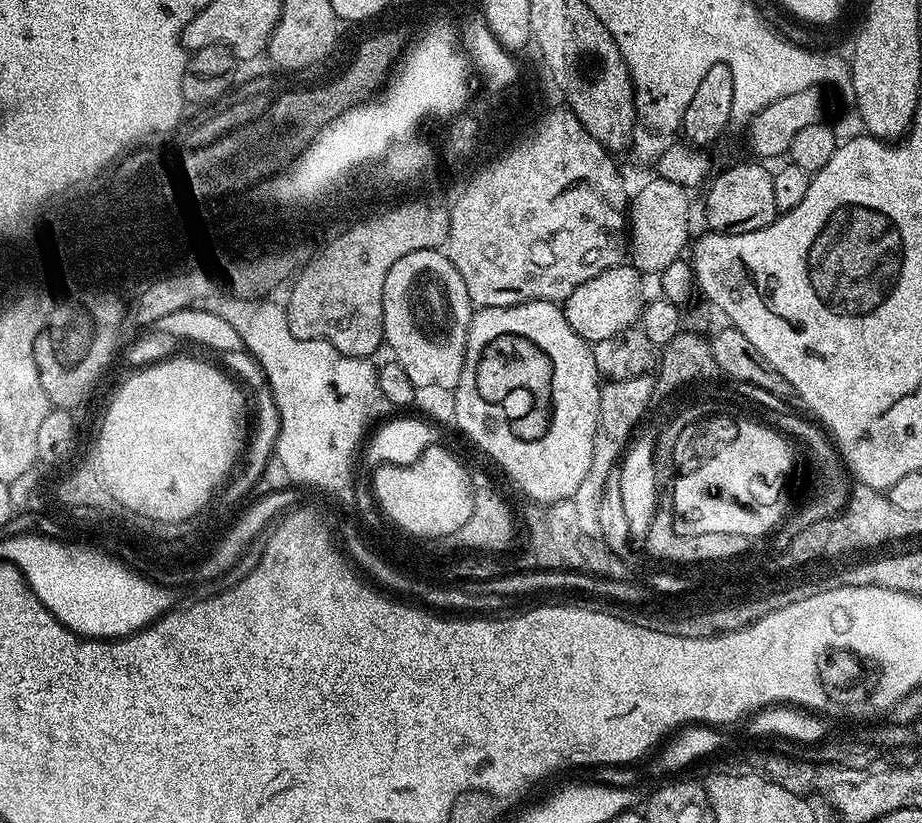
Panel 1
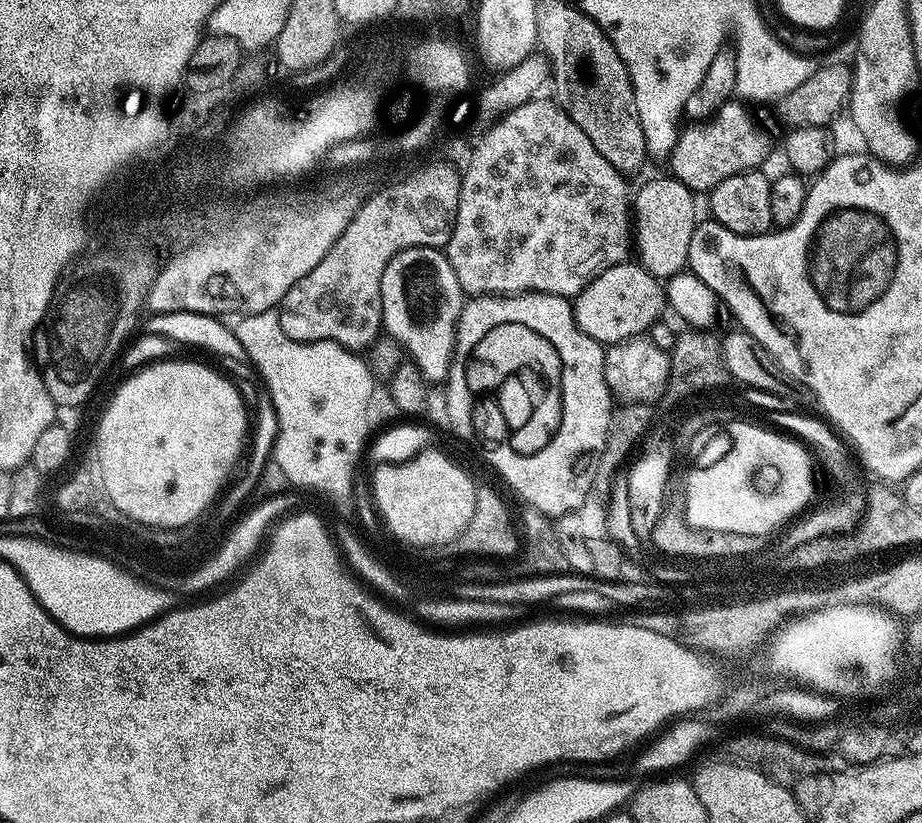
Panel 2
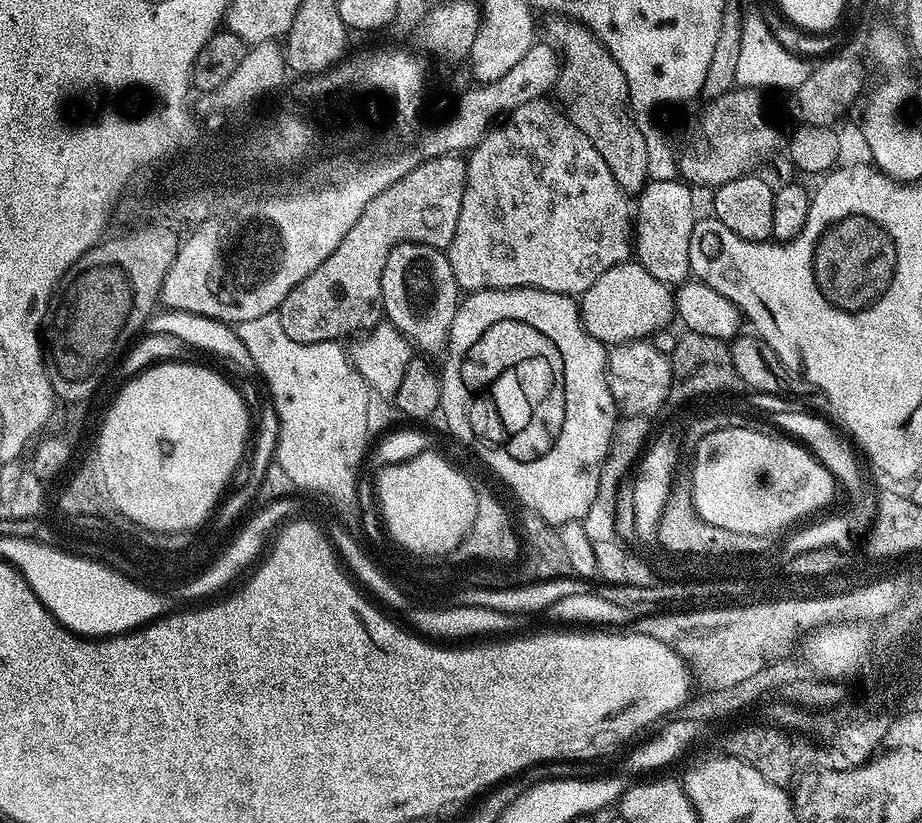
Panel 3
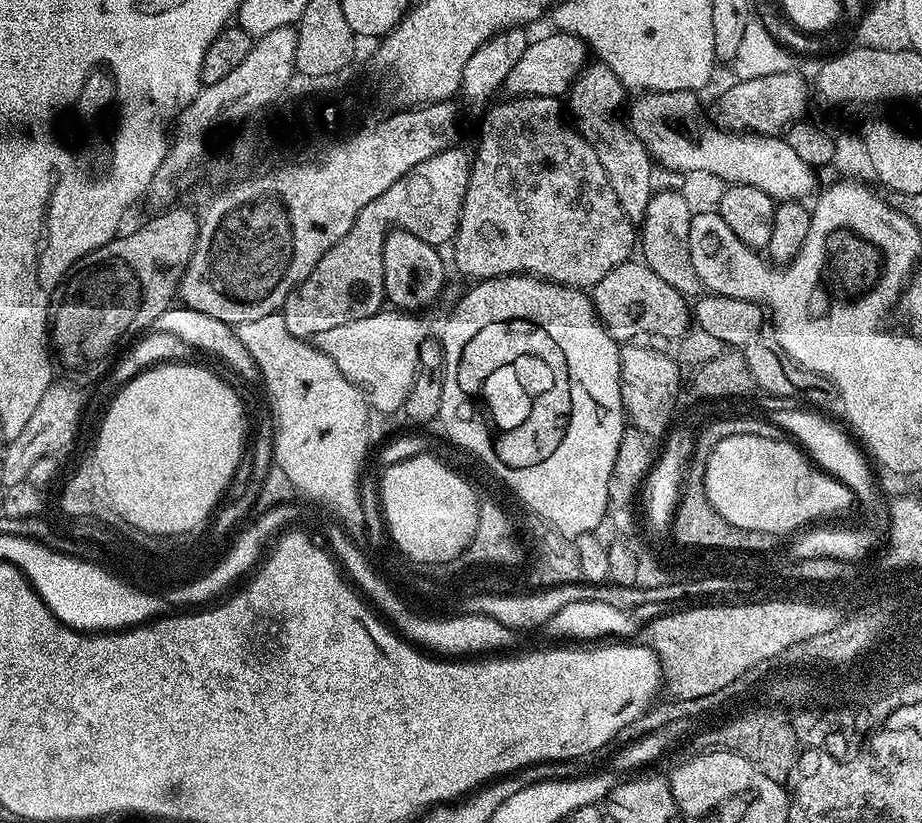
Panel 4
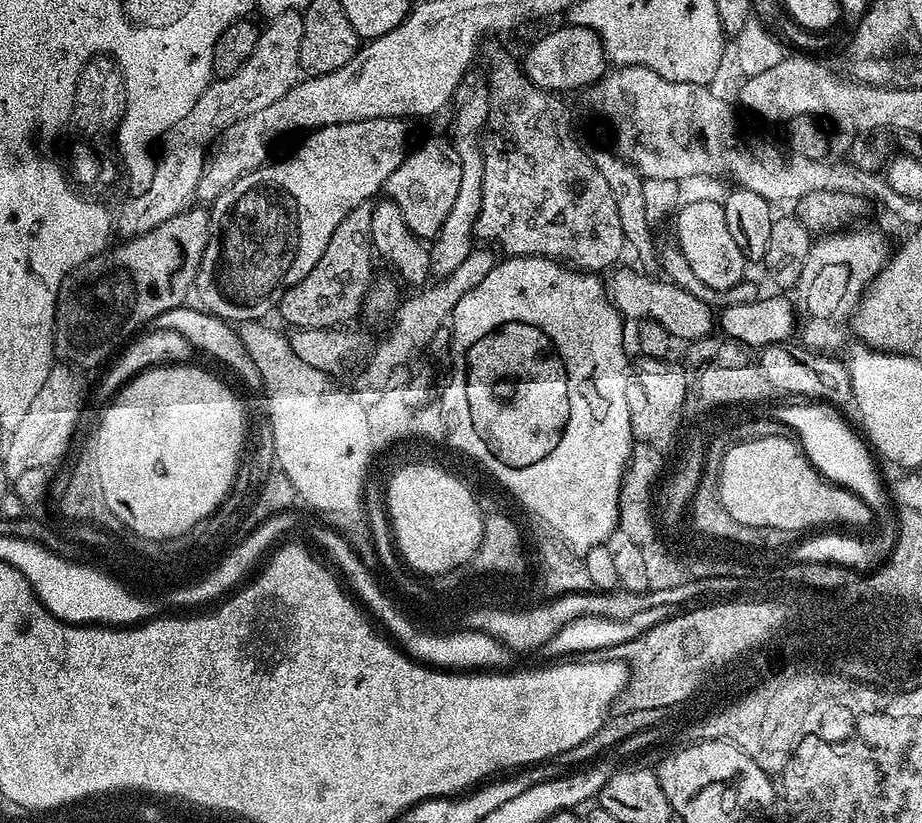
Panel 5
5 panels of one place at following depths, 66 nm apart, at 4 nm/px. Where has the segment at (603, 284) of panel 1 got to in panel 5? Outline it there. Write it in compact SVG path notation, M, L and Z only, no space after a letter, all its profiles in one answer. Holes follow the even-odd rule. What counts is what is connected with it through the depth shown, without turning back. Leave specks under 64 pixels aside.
M620 266L611 273L612 281L607 281L606 287L608 290L608 296L612 300L612 305L618 309L621 317L625 321L635 322L652 321L657 323L658 326L662 326L671 336L673 341L679 342L691 342L693 340L700 340L704 336L713 335L714 332L714 308L713 305L706 302L699 301L698 298L694 298L694 295L687 293L686 290L678 287L676 284L669 282L664 278L653 278L651 275L645 275L640 270L634 270Z

